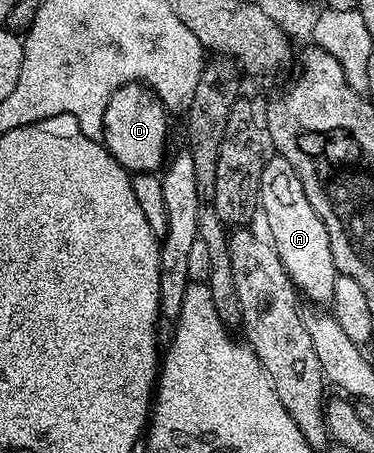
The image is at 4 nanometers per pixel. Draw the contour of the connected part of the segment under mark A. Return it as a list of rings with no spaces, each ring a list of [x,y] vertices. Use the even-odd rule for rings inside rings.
[[[282,156],[268,157],[259,177],[259,204],[261,214],[267,217],[270,241],[281,260],[283,270],[291,277],[296,291],[311,302],[330,304],[337,277],[329,232],[321,216],[310,203],[309,196],[299,179],[299,171]]]

